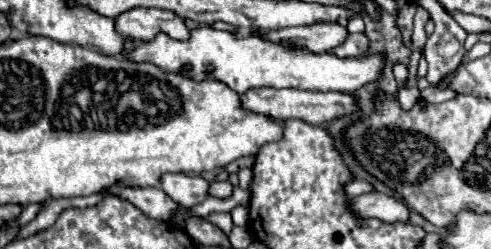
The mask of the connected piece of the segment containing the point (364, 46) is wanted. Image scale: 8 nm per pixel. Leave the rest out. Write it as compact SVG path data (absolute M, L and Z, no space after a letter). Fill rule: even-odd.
M359 32L359 34L349 34L347 40L339 46L339 48L331 48L327 52L331 52L333 56L343 56L343 58L353 58L353 56L363 56L367 54L371 48L371 40L367 36L367 32Z

